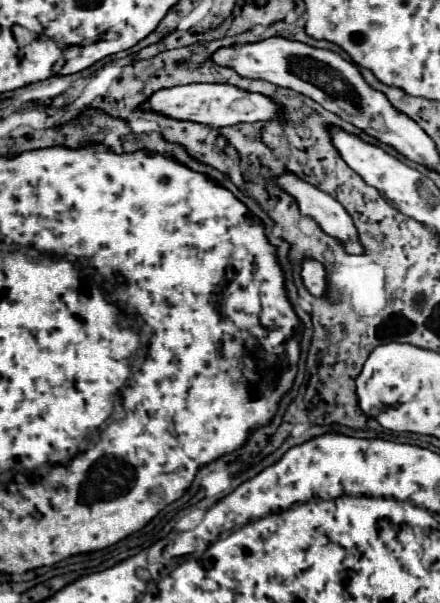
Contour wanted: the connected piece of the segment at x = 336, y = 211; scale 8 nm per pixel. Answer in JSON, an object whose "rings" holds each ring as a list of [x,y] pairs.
{"rings":[[[294,173],[282,175],[278,179],[278,185],[298,201],[300,211],[312,217],[322,227],[324,233],[338,239],[346,253],[364,255],[364,247],[360,245],[354,221],[336,199],[316,189],[314,185],[300,181]]]}

